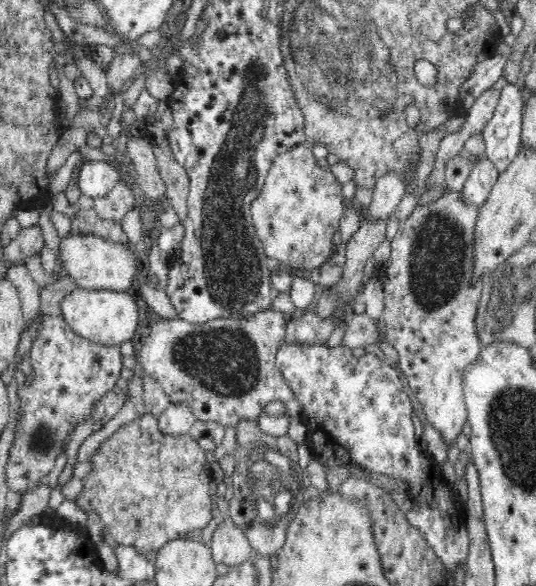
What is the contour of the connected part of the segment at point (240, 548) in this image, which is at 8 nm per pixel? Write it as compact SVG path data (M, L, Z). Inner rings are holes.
M230 516L219 524L209 543L215 564L239 565L252 560L253 550L246 535Z

